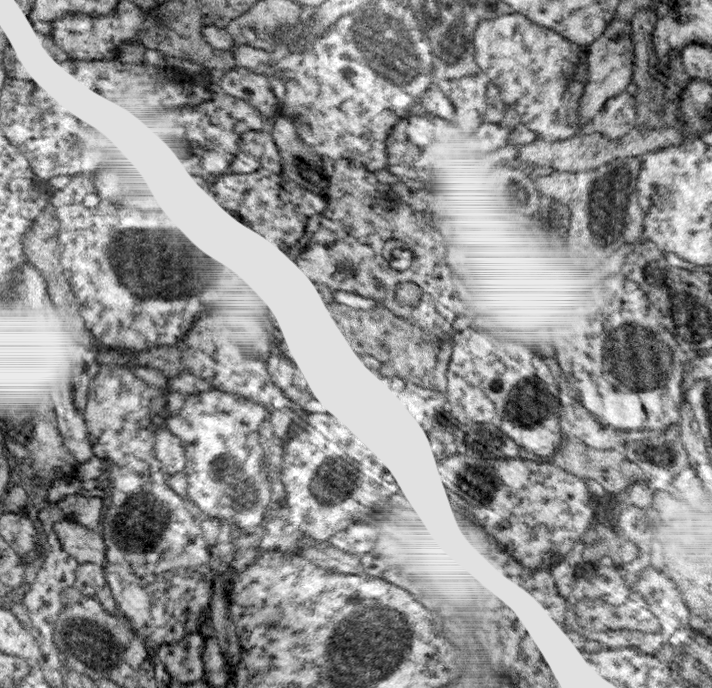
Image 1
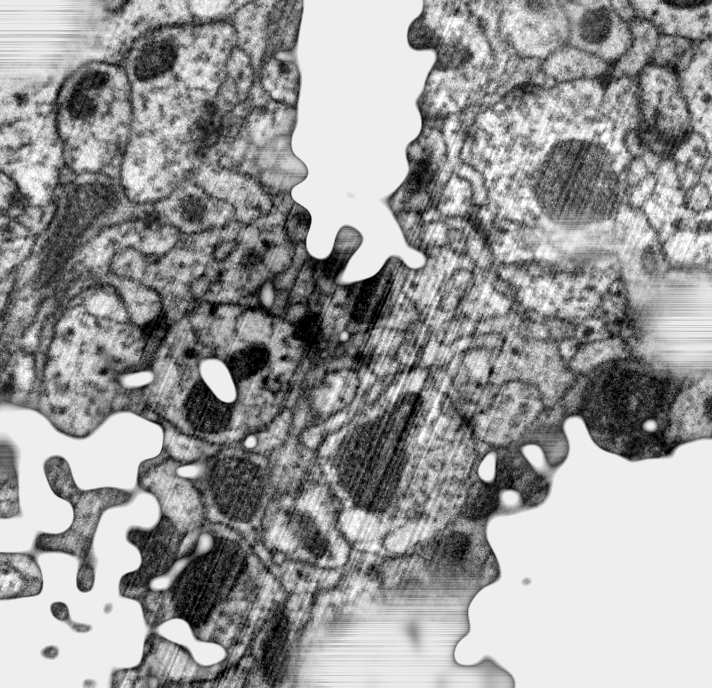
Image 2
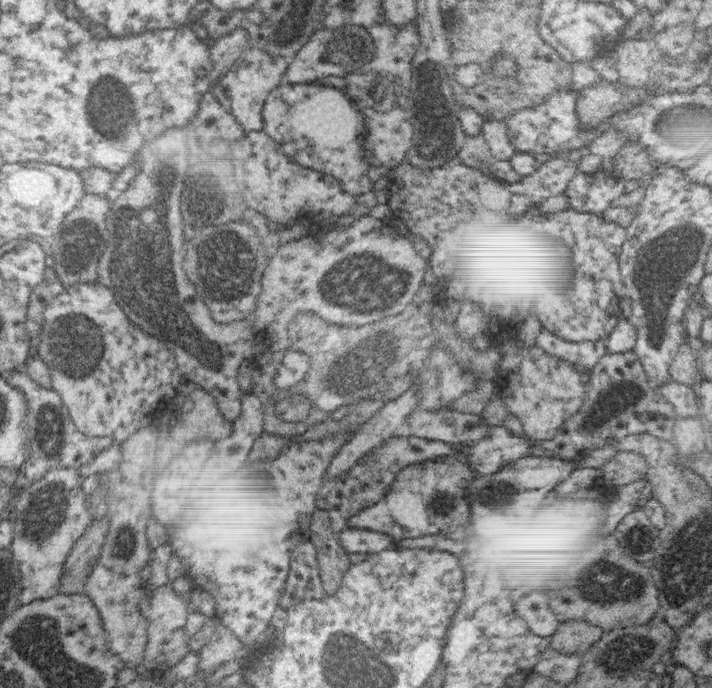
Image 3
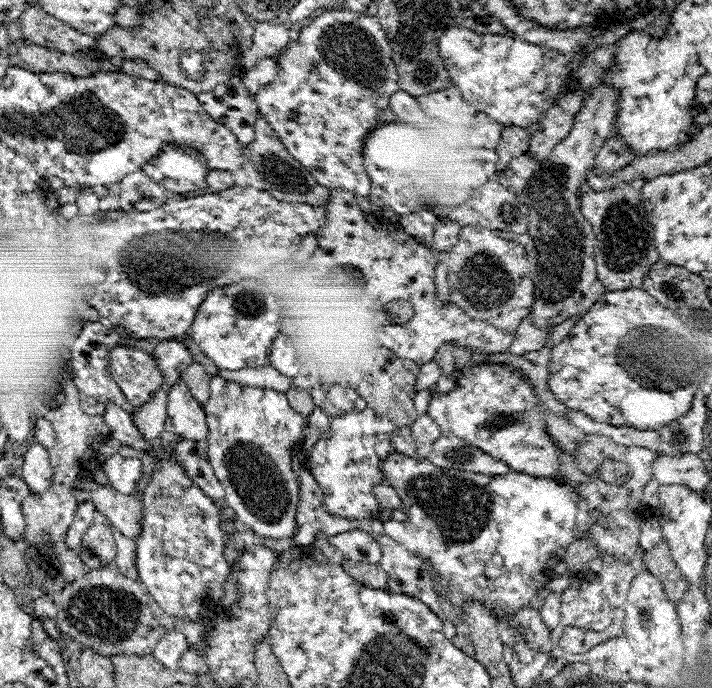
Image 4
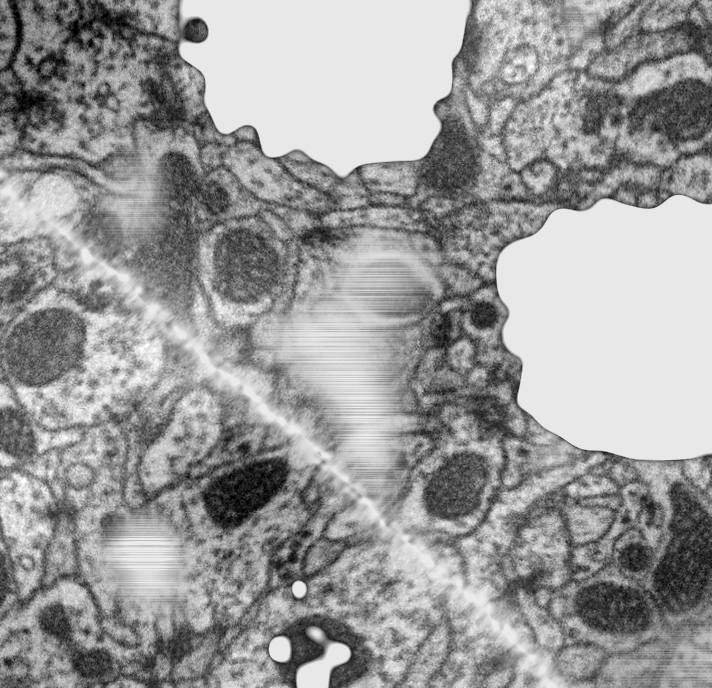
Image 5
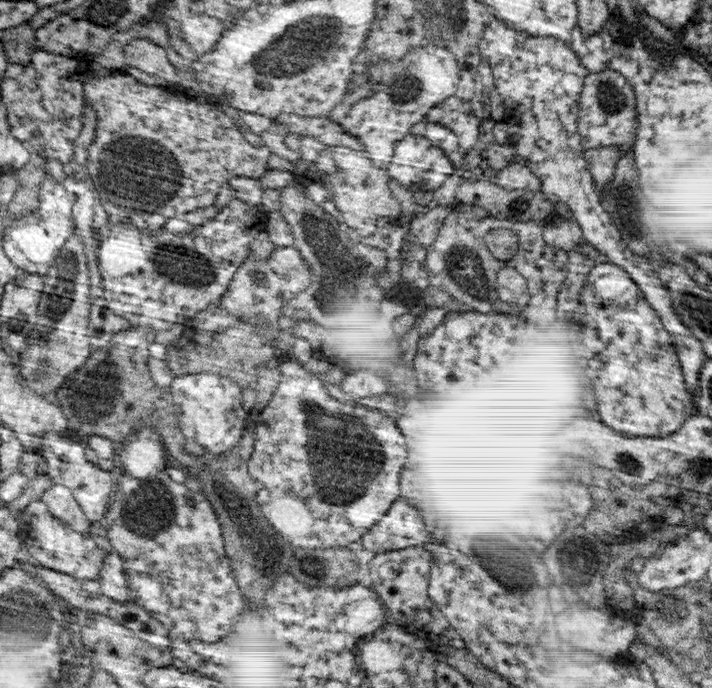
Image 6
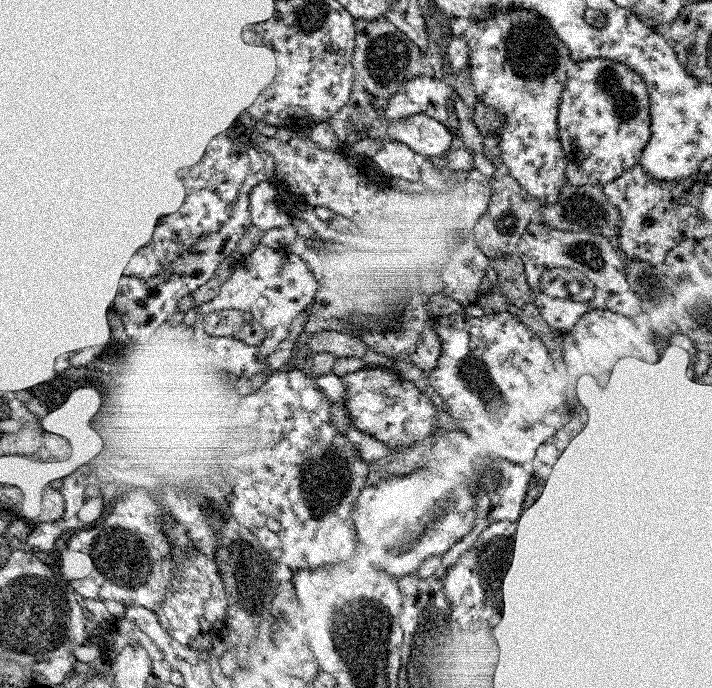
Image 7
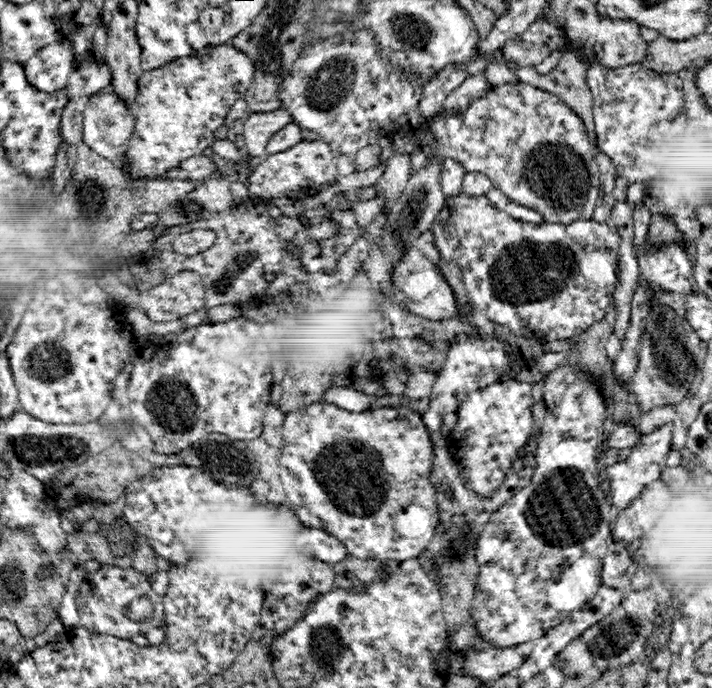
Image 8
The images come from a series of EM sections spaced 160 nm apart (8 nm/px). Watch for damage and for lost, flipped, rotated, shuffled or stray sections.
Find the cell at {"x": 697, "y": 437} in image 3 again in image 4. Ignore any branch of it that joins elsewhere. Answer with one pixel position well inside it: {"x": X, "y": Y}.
{"x": 37, "y": 470}

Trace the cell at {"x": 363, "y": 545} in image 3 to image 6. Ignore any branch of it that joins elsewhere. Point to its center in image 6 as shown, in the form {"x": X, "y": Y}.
{"x": 404, "y": 526}

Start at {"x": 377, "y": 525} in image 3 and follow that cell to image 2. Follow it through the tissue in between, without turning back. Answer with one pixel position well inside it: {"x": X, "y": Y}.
{"x": 516, "y": 404}

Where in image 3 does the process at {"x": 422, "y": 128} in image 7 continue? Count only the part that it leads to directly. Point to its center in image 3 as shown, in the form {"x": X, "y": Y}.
{"x": 240, "y": 93}

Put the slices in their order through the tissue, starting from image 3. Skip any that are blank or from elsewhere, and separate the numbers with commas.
3, 5, 4, 1, 8, 6, 2, 7

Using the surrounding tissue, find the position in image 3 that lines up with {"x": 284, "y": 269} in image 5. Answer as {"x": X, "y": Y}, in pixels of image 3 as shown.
{"x": 267, "y": 273}

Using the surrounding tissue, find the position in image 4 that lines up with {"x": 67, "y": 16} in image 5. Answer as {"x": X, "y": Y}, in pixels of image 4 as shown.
{"x": 686, "y": 14}

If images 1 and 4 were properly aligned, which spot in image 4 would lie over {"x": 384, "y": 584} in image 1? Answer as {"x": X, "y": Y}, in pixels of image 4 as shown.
{"x": 403, "y": 602}

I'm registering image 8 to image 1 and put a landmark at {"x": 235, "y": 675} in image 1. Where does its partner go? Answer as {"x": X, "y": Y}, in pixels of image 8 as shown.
{"x": 440, "y": 674}

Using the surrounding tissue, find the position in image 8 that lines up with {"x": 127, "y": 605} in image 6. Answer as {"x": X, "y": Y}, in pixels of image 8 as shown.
{"x": 593, "y": 609}

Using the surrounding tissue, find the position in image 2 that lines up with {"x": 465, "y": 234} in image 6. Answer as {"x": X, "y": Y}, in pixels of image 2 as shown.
{"x": 246, "y": 233}

